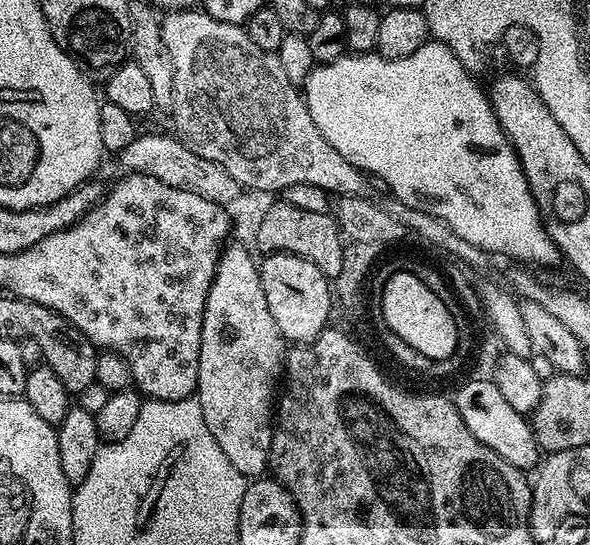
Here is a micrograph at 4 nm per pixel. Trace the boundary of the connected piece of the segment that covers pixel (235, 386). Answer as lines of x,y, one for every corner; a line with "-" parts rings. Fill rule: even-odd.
232,245
218,260
218,270
208,291
196,396
204,411
204,423
208,423
208,431
212,431
216,443
220,443
220,451
228,455
228,463
248,479
258,479
265,474
262,472
267,472
270,463
270,444
274,438
272,414
276,409
276,390
284,373
284,338
276,327
276,319
272,319
272,311
268,311
268,299
264,299
256,261
250,258
244,246

